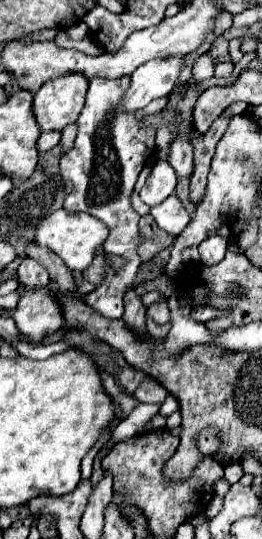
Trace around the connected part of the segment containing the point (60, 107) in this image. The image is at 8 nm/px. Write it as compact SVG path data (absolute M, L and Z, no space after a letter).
M63 74L45 82L35 94L33 112L39 128L63 130L67 124L77 122L77 116L85 104L87 78L83 74Z

